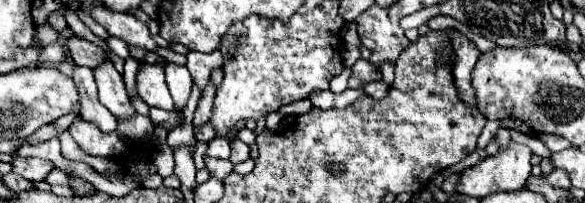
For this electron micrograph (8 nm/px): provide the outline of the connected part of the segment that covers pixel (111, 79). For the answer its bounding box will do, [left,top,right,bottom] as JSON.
[93,62,135,118]

